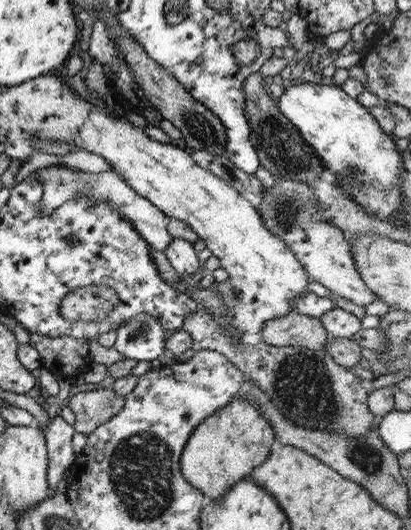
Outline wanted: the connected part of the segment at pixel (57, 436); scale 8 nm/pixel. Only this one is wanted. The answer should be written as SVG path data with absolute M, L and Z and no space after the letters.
M50 410L50 420L43 429L47 451L46 484L50 486L50 490L55 491L58 481L64 478L64 471L74 462L76 454L70 446L72 434L73 425Z

